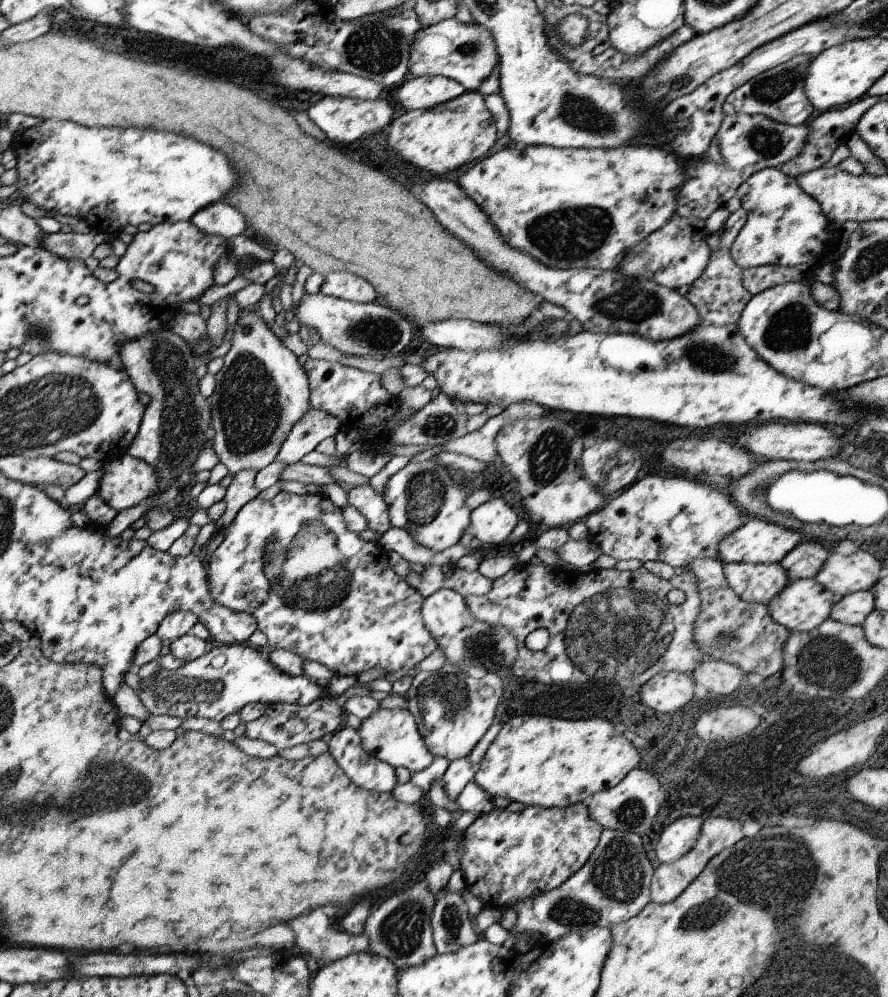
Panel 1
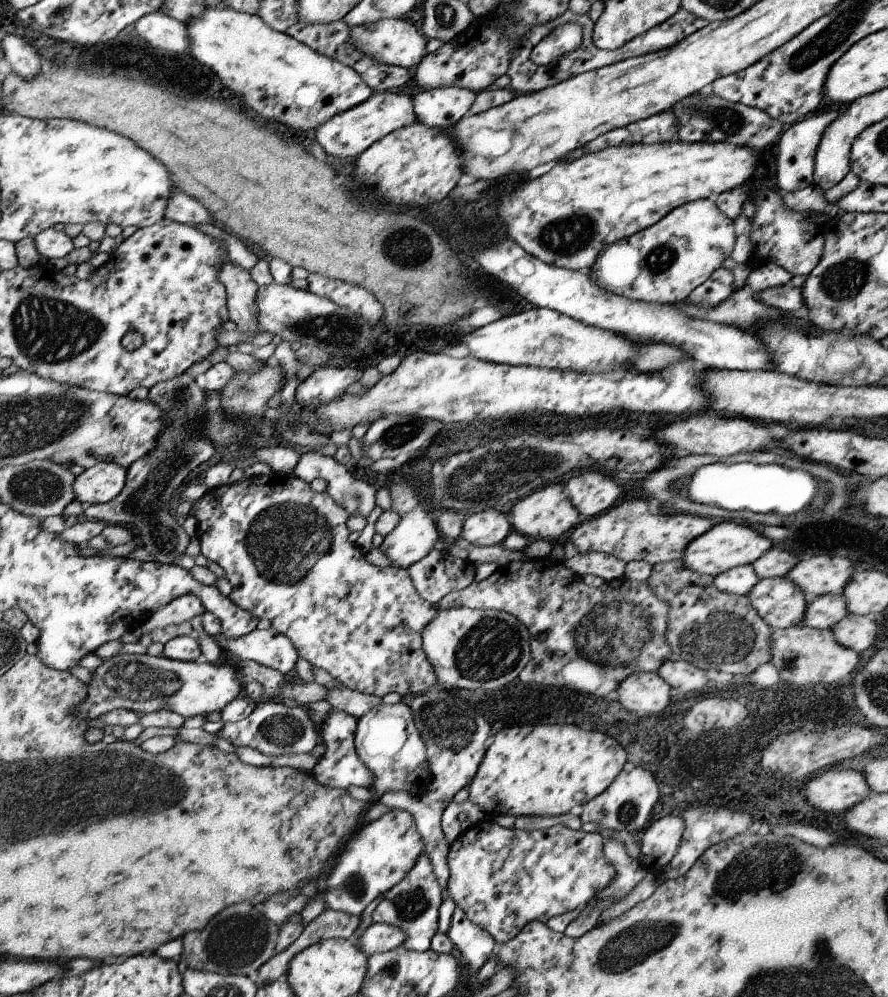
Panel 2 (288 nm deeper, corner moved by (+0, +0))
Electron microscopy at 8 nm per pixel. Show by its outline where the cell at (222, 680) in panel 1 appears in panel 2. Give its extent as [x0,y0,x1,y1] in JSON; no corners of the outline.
[75,654,241,720]

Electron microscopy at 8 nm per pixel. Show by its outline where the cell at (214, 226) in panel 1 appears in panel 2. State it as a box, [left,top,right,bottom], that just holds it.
[163,192,213,224]

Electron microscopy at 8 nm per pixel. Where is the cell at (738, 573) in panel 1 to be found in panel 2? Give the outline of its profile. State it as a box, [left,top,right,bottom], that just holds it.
[713,566,759,596]

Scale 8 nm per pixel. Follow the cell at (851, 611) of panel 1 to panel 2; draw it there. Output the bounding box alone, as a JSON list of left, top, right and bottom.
[801,594,847,630]

